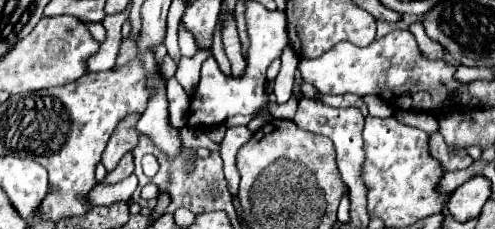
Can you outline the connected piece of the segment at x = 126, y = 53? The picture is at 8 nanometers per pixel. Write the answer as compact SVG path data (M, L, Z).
M124 38L122 46L120 46L120 56L118 56L118 60L116 60L116 66L126 64L126 62L132 60L136 54L138 54L138 50L136 50L136 42L132 42L130 38Z

